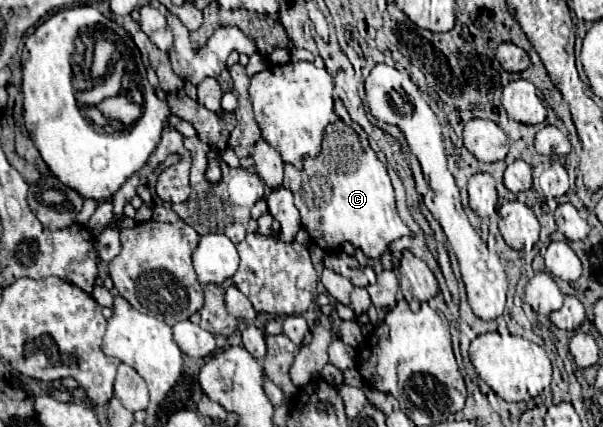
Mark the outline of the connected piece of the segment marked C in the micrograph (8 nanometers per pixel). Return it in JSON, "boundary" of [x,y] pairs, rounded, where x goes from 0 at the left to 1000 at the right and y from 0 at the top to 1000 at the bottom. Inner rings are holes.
{"boundary":[[[567,281],[541,295],[527,370],[507,379],[501,398],[484,384],[471,389],[471,436],[488,454],[501,529],[534,585],[554,585],[561,571],[580,567],[587,581],[600,581],[607,600],[630,604],[647,567],[680,543],[657,496],[653,440],[637,379],[630,379],[610,333],[600,337],[597,314]],[[544,426],[551,440],[547,473]]]}

